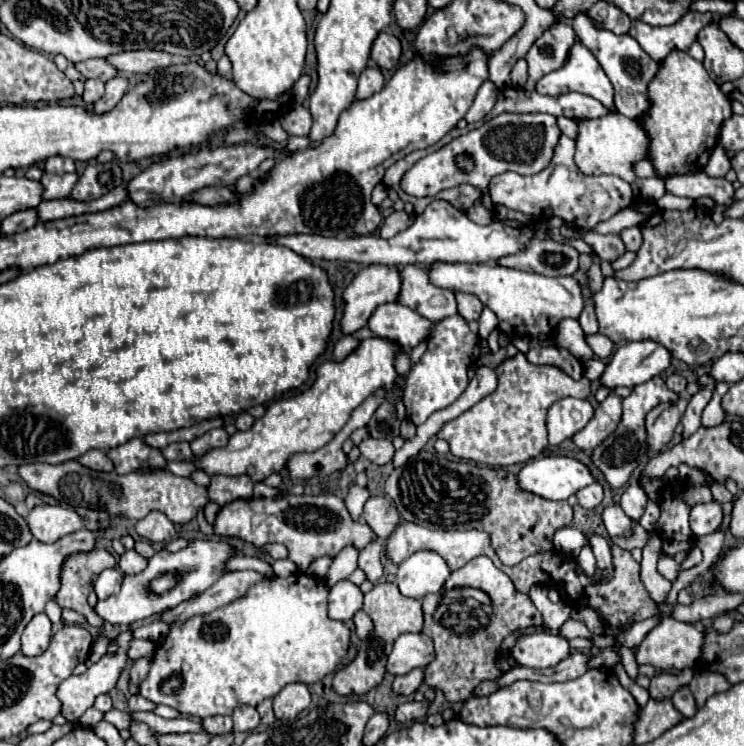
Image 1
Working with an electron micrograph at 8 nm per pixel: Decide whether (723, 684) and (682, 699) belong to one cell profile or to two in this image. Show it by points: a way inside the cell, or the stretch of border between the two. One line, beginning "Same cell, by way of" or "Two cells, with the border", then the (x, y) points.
Two cells, with the border (688, 687), (690, 689), (690, 692), (692, 693), (692, 696), (694, 697), (697, 708)

